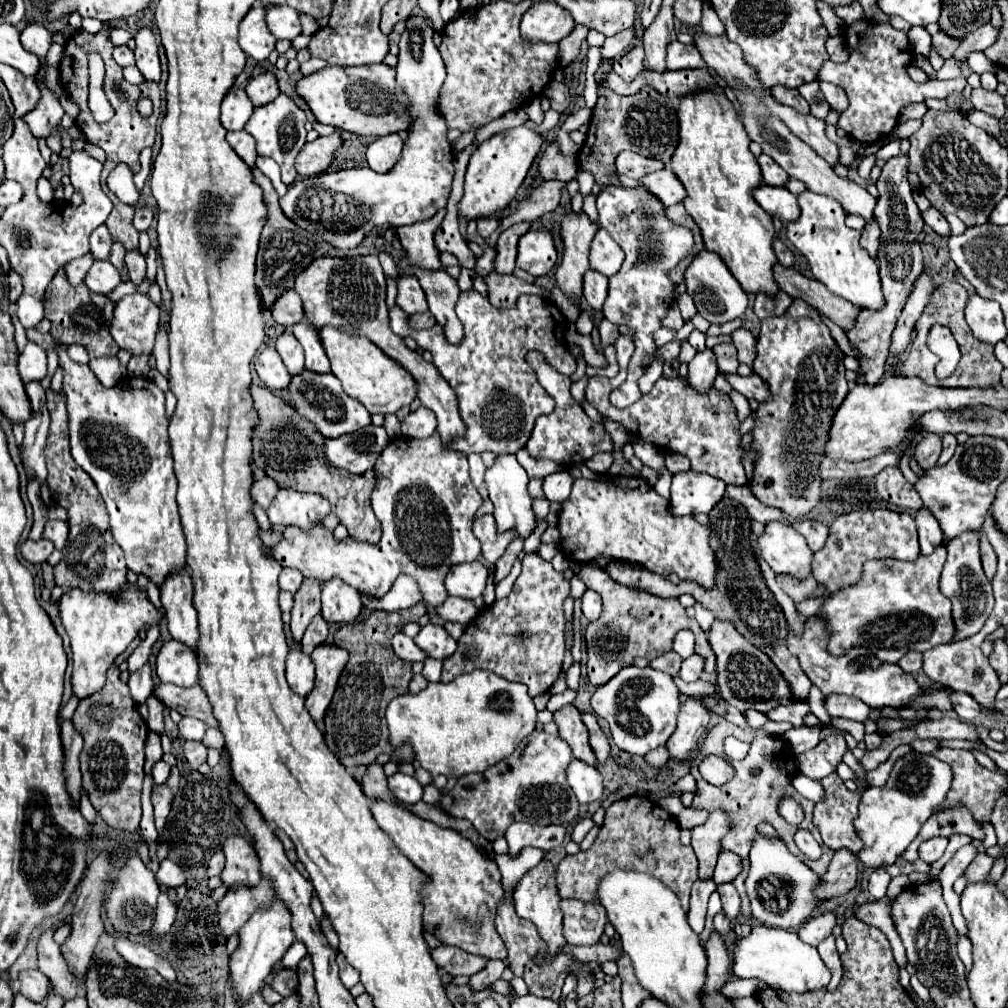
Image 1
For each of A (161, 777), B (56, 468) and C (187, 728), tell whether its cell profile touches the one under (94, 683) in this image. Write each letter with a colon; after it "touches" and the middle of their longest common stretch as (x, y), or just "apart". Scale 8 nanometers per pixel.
A: apart
B: touches (100, 592)
C: apart

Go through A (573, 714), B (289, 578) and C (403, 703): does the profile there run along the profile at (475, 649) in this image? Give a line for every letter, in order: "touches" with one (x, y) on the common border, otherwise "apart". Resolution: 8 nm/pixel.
A: apart
B: apart
C: touches (495, 674)

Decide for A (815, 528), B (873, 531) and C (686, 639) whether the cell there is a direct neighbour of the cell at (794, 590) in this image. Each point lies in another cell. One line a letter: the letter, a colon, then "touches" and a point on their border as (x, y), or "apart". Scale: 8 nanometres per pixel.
A: apart
B: touches (815, 578)
C: apart

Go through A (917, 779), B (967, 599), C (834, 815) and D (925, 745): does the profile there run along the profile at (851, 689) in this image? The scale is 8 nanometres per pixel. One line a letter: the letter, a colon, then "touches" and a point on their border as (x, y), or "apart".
A: apart
B: apart
C: apart
D: apart

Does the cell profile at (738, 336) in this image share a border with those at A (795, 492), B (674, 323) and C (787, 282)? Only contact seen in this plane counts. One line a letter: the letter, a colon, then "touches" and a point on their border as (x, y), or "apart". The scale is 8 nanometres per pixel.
A: touches (755, 349)
B: apart
C: apart

